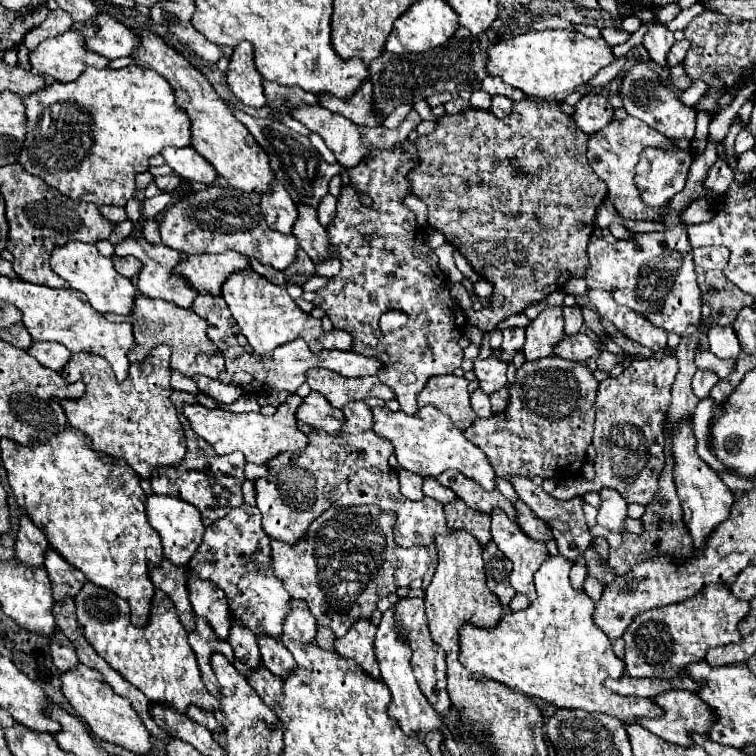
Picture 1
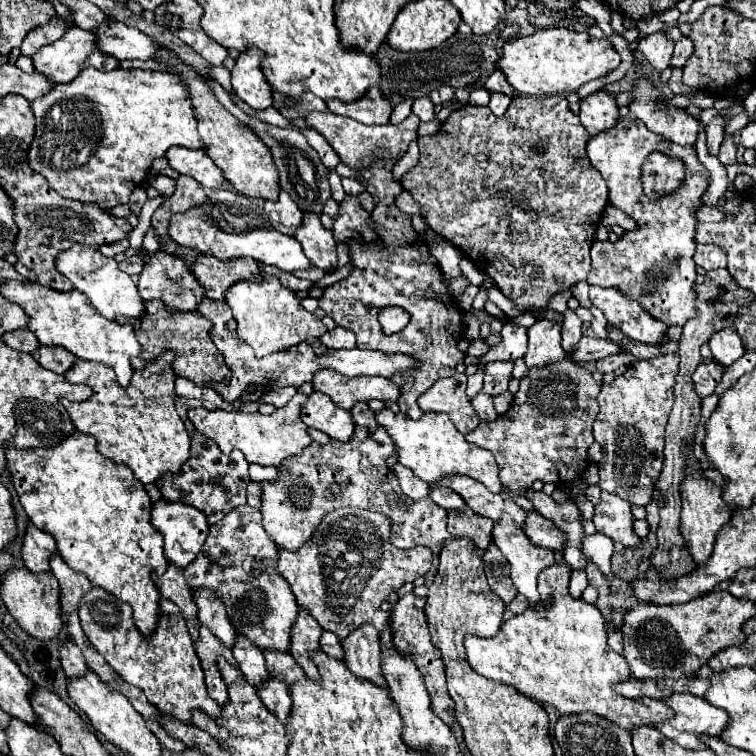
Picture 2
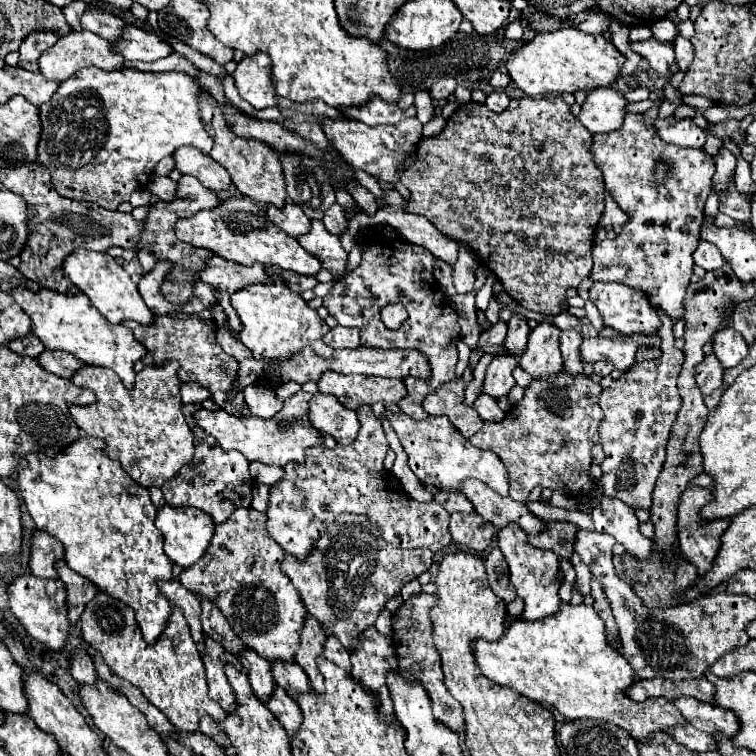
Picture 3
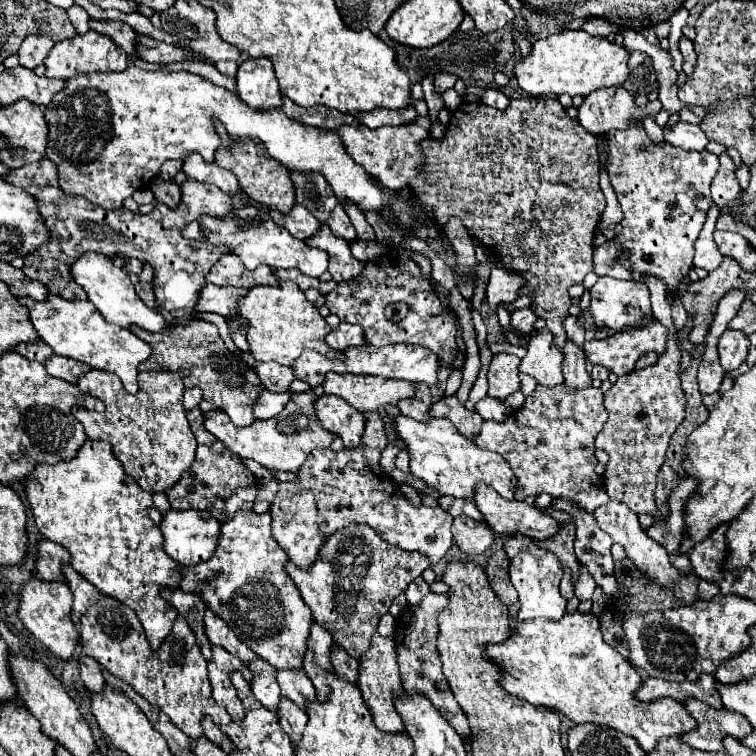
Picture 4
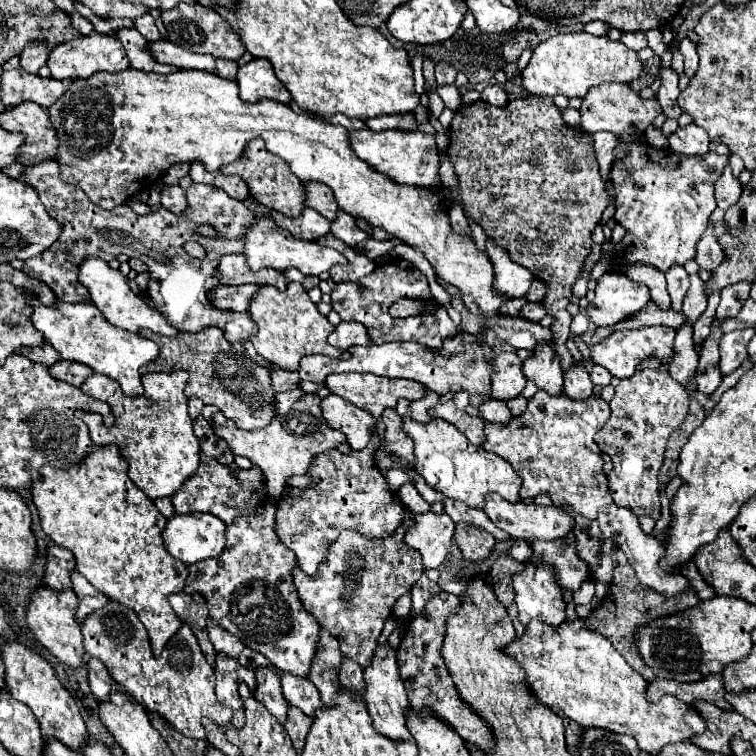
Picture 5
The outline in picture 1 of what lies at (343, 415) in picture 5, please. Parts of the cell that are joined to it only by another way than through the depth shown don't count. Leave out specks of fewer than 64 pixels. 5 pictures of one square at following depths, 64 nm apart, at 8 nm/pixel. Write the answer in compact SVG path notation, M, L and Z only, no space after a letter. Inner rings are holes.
M310 392L304 402L298 406L296 418L304 424L310 424L312 428L322 428L328 434L340 434L342 432L342 410L332 408L330 402L326 402L326 398L322 398L322 394L318 392Z

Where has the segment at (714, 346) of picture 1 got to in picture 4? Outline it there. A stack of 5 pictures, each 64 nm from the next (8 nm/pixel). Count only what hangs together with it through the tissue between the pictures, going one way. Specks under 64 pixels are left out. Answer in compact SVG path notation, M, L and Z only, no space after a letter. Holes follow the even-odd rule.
M726 330L718 340L720 364L726 372L736 370L748 354L748 336L740 330Z

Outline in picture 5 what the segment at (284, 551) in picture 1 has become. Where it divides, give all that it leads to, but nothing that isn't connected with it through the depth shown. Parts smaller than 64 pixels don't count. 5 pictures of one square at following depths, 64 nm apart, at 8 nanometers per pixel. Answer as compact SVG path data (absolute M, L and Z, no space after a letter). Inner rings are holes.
M406 512L404 526L398 526L396 534L382 540L364 540L356 532L346 530L330 546L328 560L314 578L302 574L300 568L294 570L294 584L304 608L324 630L330 630L330 634L338 638L342 654L354 660L362 670L370 666L378 636L388 616L392 616L394 602L402 594L408 594L412 584L424 574L422 556L404 542L404 534L412 524L412 512Z

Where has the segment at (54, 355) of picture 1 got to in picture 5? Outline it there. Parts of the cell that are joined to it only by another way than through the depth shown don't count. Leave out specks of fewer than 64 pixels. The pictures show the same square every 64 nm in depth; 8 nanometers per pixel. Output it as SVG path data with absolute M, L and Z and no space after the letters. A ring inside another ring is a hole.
M60 360L56 362L54 366L50 366L50 374L56 378L56 380L62 380L62 382L68 382L72 386L82 386L82 382L92 374L90 366L82 366L78 362L66 362L66 360Z

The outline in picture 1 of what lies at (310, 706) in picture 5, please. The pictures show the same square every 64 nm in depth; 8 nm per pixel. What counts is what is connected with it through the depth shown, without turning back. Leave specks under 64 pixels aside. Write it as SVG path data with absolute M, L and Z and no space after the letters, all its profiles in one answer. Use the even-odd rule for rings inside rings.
M270 636L258 638L258 646L262 652L262 664L280 680L286 680L298 666L294 658L290 658L290 652L282 646L282 642L276 642Z

